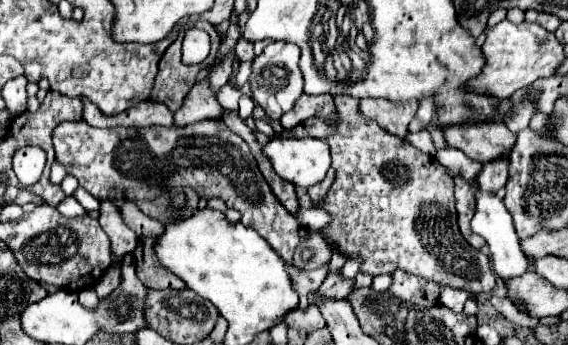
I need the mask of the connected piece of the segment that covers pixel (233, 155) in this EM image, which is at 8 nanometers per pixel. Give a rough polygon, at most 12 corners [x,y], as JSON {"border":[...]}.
{"border":[[222,119],[60,123],[56,159],[100,201],[222,199],[294,265],[308,239]]}

